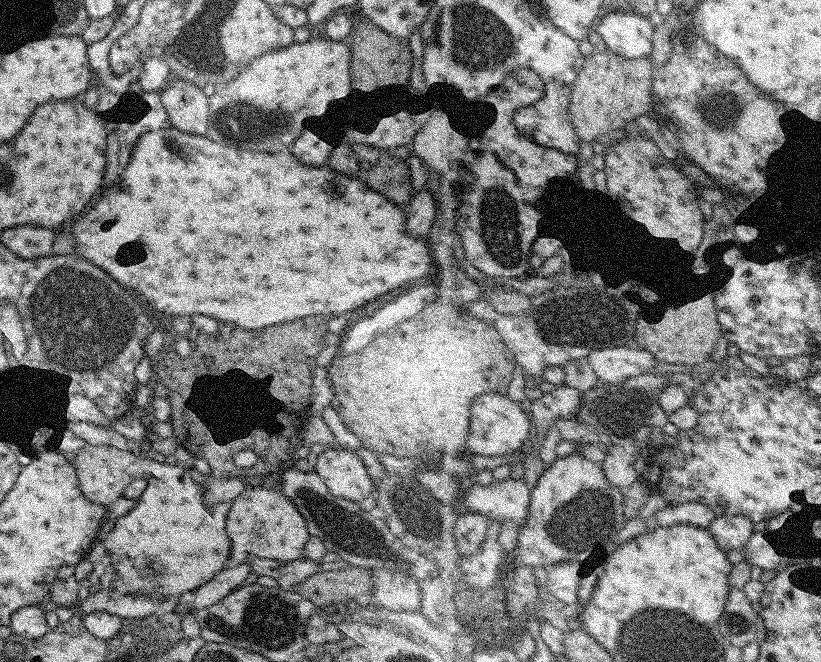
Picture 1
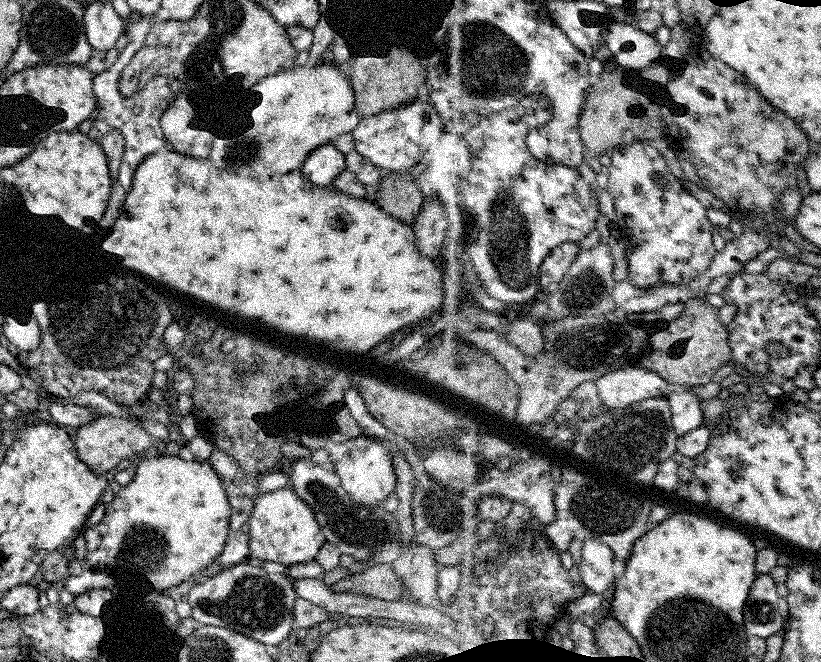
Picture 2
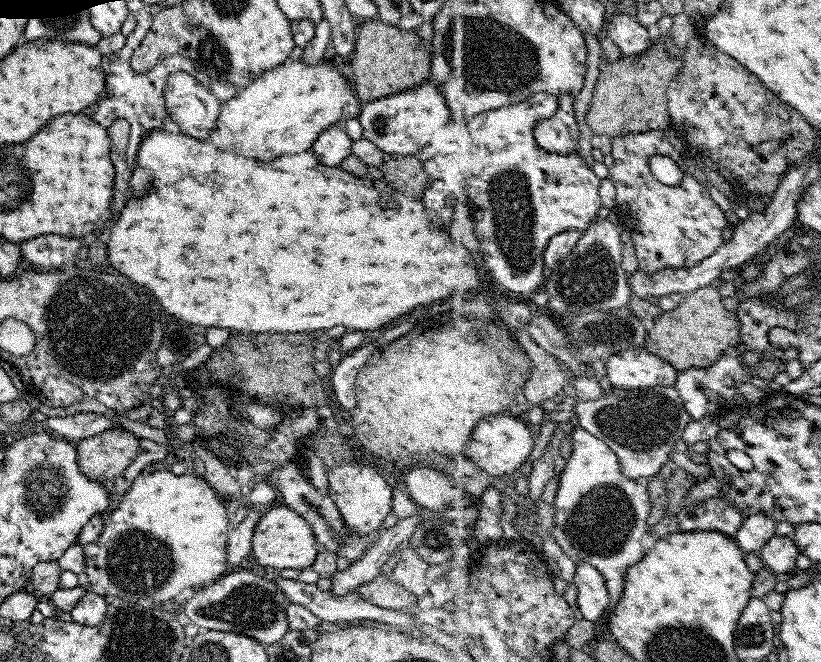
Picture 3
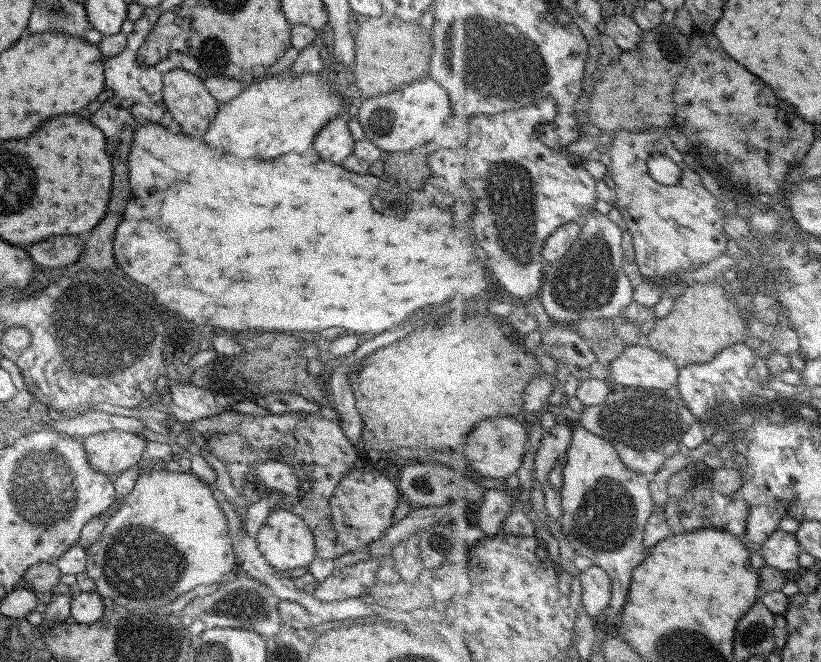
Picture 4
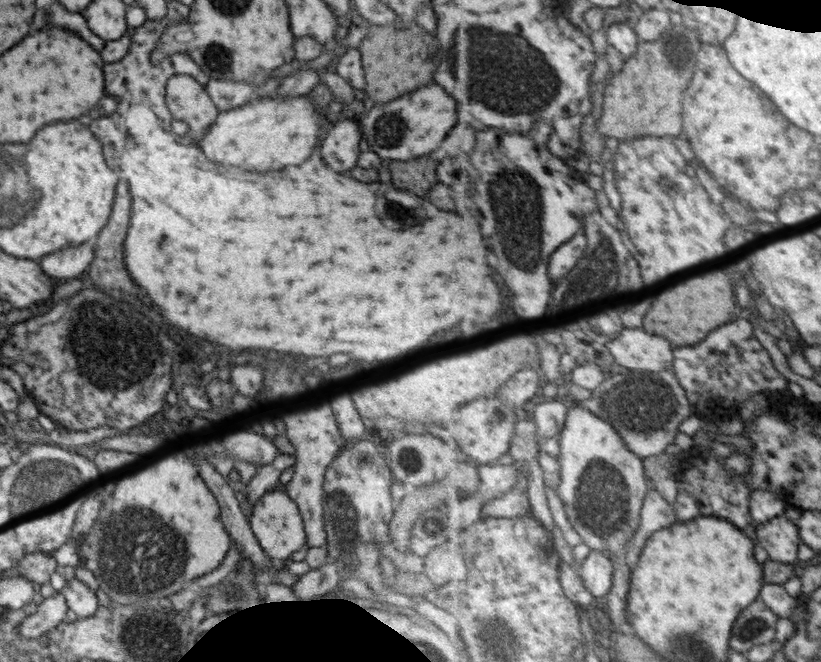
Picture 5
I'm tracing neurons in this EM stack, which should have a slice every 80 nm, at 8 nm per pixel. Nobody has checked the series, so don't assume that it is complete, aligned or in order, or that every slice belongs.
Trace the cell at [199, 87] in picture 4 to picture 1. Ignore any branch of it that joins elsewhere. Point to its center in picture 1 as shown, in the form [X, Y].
[185, 105]

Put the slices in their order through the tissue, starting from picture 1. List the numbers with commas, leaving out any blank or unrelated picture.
1, 2, 3, 4, 5

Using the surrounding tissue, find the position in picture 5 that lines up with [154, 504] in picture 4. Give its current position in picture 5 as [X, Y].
[146, 484]

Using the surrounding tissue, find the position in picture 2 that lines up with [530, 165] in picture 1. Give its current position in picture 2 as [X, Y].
[538, 185]

